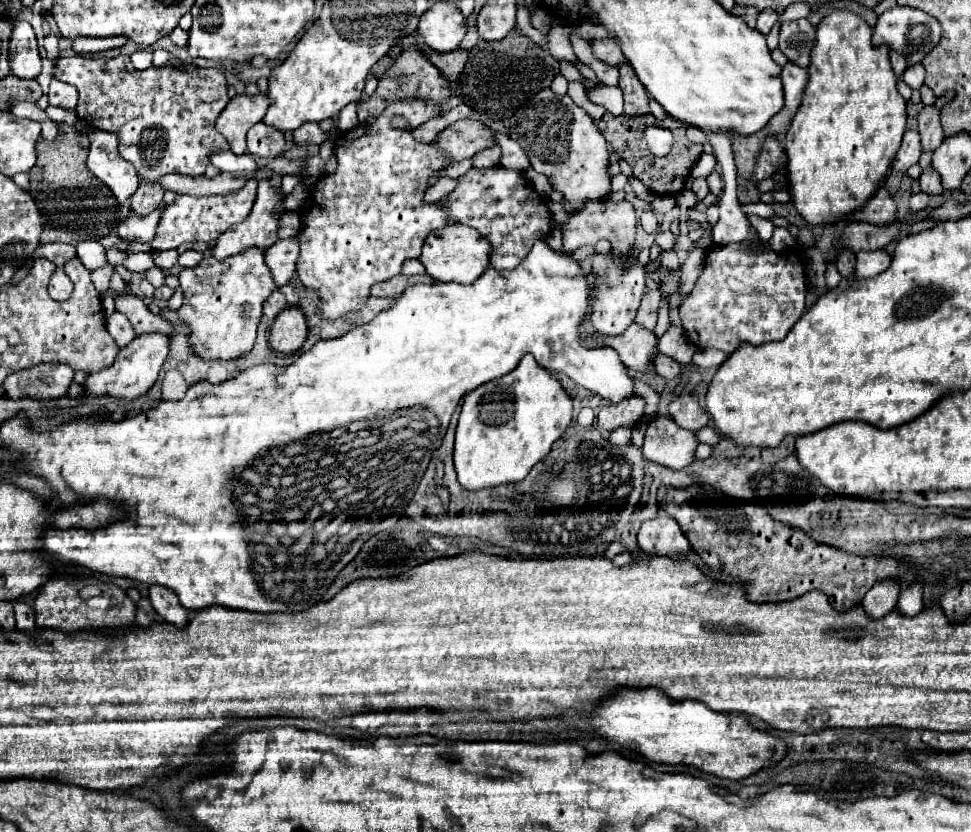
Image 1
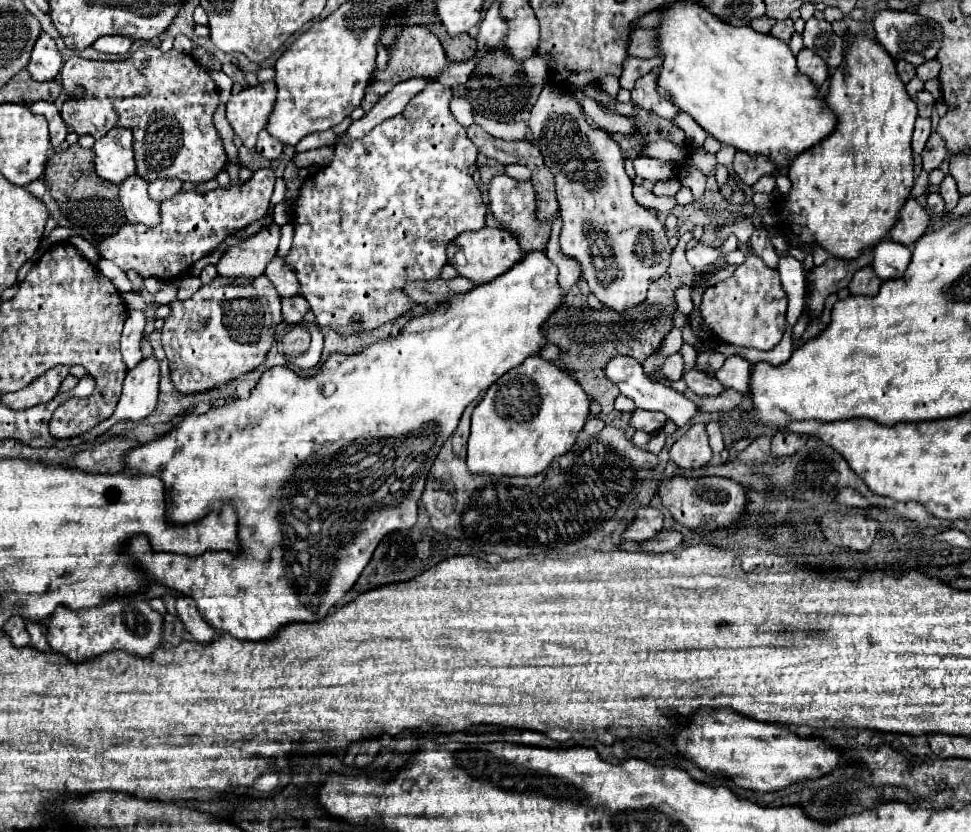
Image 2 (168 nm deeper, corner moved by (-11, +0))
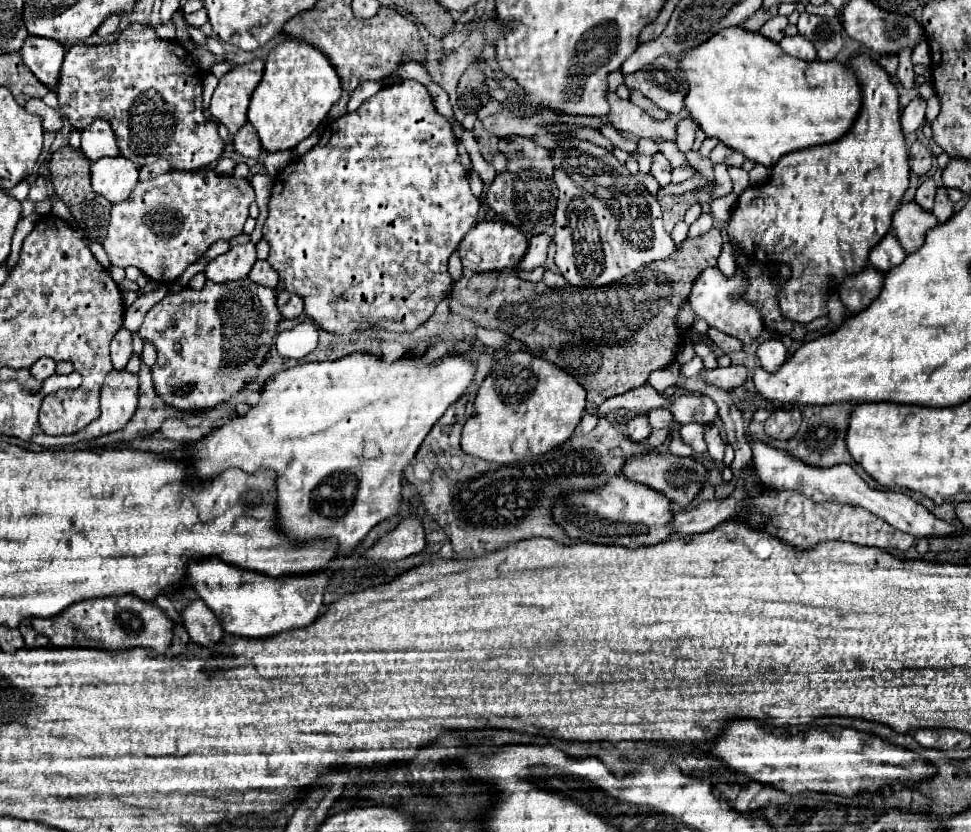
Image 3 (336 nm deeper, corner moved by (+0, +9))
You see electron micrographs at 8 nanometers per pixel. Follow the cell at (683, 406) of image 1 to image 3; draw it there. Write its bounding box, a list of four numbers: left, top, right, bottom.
[705,425,725,463]

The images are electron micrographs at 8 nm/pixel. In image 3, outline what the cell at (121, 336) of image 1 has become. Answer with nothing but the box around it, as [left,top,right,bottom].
[111,329,133,371]

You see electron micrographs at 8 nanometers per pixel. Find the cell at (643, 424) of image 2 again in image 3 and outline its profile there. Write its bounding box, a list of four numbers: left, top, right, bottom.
[647,409,675,429]

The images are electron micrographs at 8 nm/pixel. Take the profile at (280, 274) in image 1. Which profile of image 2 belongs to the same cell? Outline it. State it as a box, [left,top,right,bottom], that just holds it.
[264,256,300,296]

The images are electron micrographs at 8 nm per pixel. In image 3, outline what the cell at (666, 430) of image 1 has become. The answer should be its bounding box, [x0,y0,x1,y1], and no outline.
[681,423,707,453]

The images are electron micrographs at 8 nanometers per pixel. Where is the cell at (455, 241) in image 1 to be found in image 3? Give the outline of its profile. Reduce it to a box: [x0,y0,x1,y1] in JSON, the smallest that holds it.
[459,221,529,273]

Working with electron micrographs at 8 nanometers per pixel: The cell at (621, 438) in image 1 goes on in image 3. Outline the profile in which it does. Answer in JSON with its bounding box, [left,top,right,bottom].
[627,415,651,443]

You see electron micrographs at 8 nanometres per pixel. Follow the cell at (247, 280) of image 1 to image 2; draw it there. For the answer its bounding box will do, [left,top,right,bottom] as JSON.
[162,274,282,394]

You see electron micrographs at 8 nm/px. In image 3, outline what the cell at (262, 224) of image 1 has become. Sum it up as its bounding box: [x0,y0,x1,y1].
[205,241,257,283]

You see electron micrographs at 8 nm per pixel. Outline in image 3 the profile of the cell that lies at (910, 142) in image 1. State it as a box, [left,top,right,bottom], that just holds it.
[901,97,925,133]

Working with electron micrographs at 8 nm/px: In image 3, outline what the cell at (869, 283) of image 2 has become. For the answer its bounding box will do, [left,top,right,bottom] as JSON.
[839,265,885,315]

